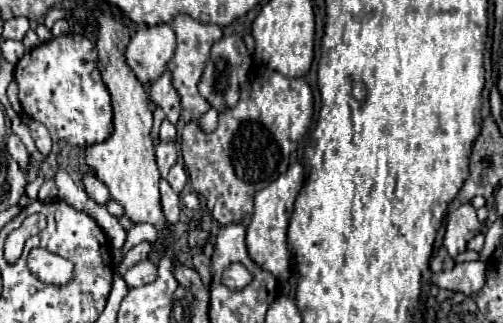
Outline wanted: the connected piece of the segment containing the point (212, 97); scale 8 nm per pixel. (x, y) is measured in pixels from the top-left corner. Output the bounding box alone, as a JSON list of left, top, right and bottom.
[199,36,251,112]

